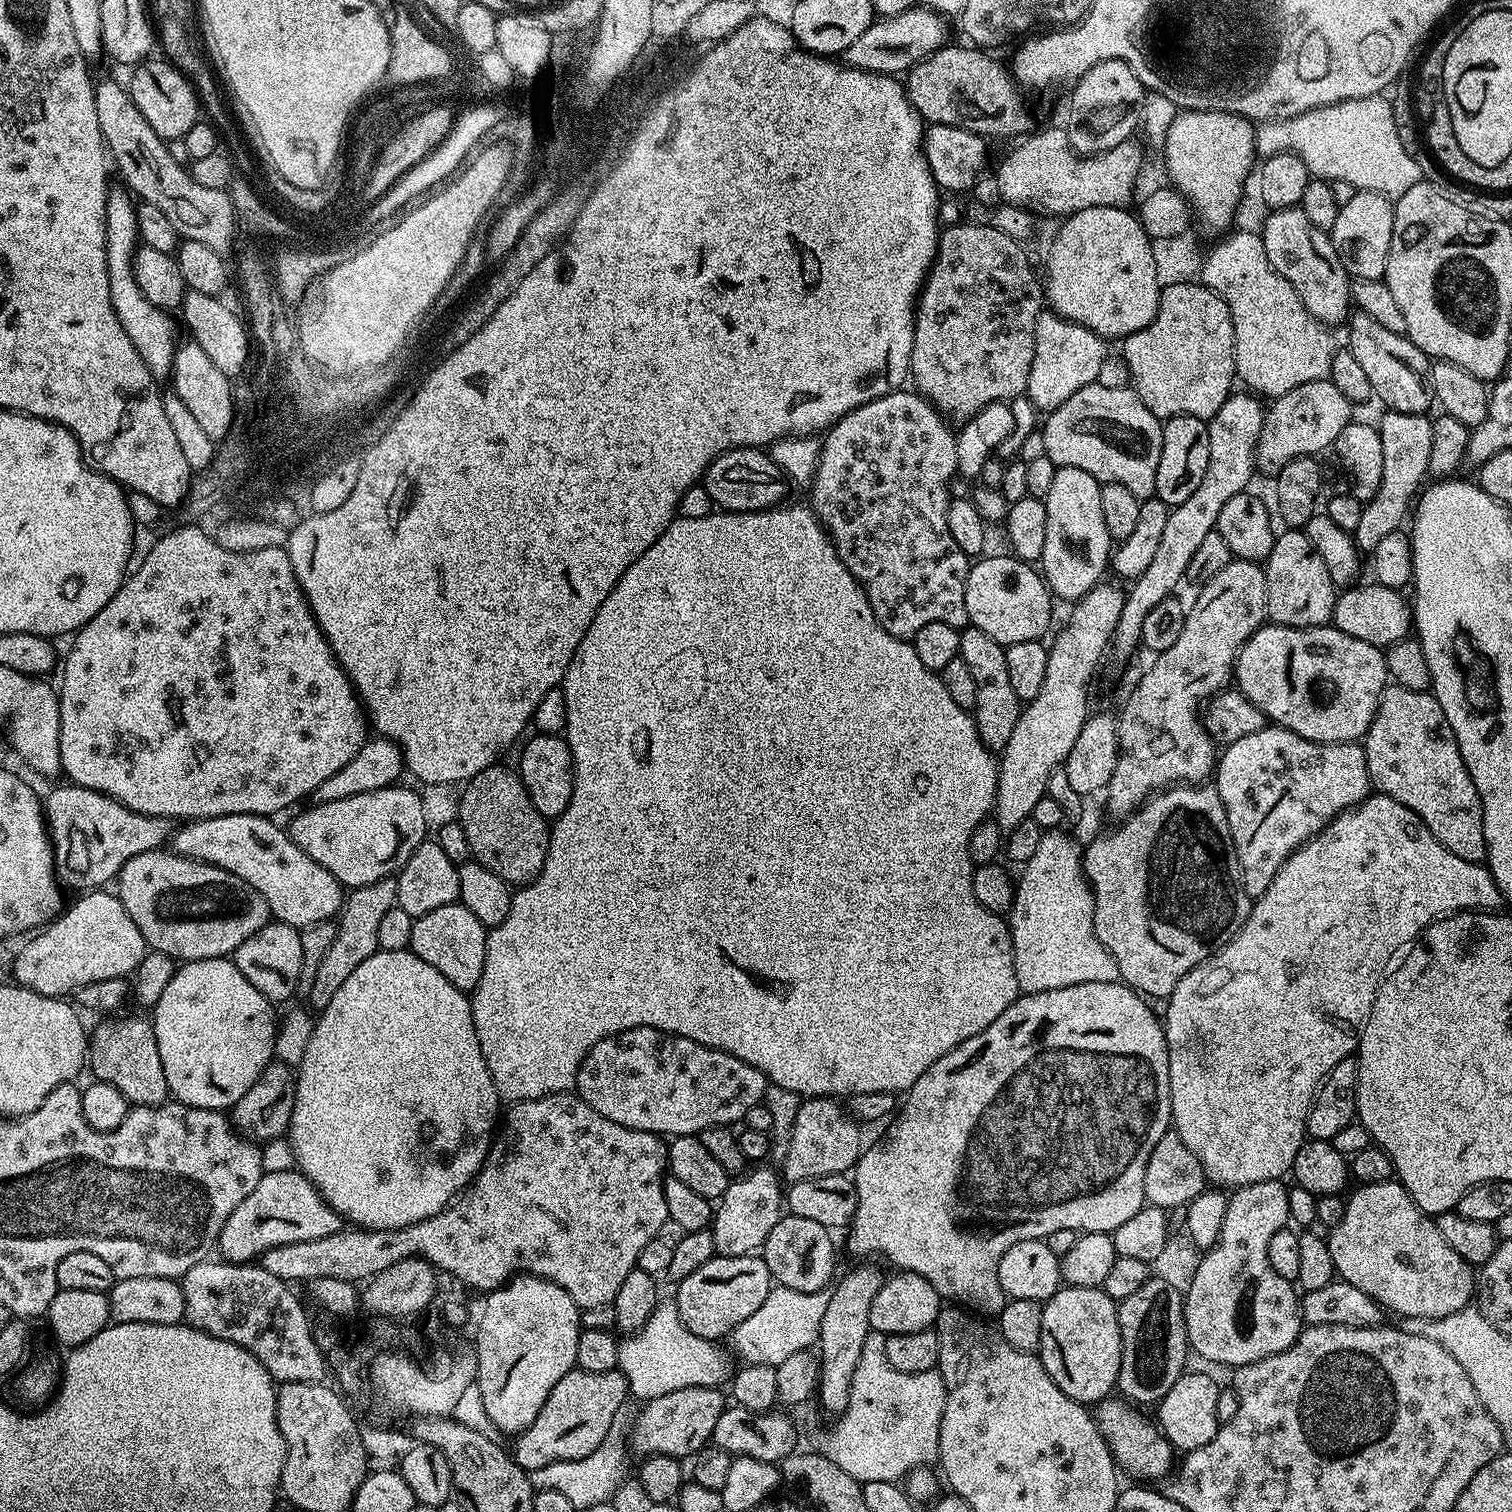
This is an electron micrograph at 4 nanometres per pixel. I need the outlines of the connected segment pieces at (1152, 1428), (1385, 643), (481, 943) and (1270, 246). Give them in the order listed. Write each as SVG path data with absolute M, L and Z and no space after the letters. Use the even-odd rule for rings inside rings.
M1109 1398L1100 1401L1094 1408L1094 1419L1104 1436L1108 1448L1112 1451L1112 1458L1116 1461L1119 1471L1128 1476L1133 1476L1136 1482L1163 1481L1173 1471L1172 1443L1165 1438L1164 1433L1151 1419L1143 1416L1139 1407L1125 1402L1123 1399ZM1140 1411L1140 1412L1139 1412ZM1152 1423L1152 1424L1151 1424Z
M1375 582L1359 584L1345 587L1337 595L1331 623L1342 630L1342 634L1350 634L1350 638L1362 638L1362 642L1370 642L1381 650L1388 649L1399 640L1409 639L1414 628L1414 612L1409 601L1408 604L1404 601L1405 593Z
M459 902L438 906L438 910L430 910L430 914L413 919L414 934L410 950L418 958L430 962L434 970L438 970L448 981L461 992L471 993L482 978L482 970L486 966L486 942L489 929L484 927L470 910Z
M1299 207L1269 211L1259 235L1264 243L1266 258L1270 258L1270 266L1274 266L1274 270L1278 270L1278 274L1294 286L1308 313L1322 325L1343 325L1350 316L1352 285L1348 271L1334 250L1331 235L1318 230L1318 226L1314 226L1314 222L1310 222Z

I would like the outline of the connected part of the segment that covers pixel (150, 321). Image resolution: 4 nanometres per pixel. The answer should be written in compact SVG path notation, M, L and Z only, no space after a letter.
M109 191L106 223L108 225L108 277L110 278L110 298L114 310L118 314L118 322L126 330L130 342L138 350L142 362L152 372L153 377L171 377L172 363L176 357L178 339L176 340L176 324L165 309L154 306L138 290L138 282L134 278L132 258L138 247L136 230L136 208L132 204L133 197L127 191Z

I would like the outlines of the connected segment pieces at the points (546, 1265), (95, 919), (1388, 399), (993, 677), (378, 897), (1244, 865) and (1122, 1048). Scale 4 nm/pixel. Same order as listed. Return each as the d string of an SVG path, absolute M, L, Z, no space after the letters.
M559 1092L533 1100L522 1100L513 1103L509 1108L512 1109L509 1112L507 1109L506 1119L503 1121L498 1135L493 1139L492 1146L488 1149L488 1156L484 1159L484 1166L476 1175L476 1179L468 1185L466 1191L455 1203L445 1208L443 1212L439 1212L437 1216L432 1216L428 1220L422 1221L421 1224L411 1224L394 1230L348 1226L334 1234L326 1234L326 1238L314 1238L306 1242L294 1242L286 1246L271 1248L270 1251L259 1257L259 1267L265 1268L267 1272L274 1274L274 1278L285 1282L291 1282L291 1280L311 1282L318 1278L342 1278L353 1282L367 1282L382 1270L386 1270L386 1266L394 1266L394 1262L402 1262L411 1256L423 1256L441 1273L449 1272L450 1275L457 1276L462 1283L469 1284L472 1288L486 1288L485 1290L503 1288L513 1278L527 1274L532 1278L556 1283L566 1290L567 1294L570 1294L581 1310L611 1305L618 1290L622 1287L622 1282L625 1281L632 1268L636 1267L638 1254L642 1254L642 1250L646 1250L646 1246L663 1233L660 1231L663 1230L664 1224L669 1223L666 1194L664 1193L664 1177L668 1162L665 1141L657 1133L634 1130L622 1126L618 1122L610 1122L610 1118L602 1118L602 1114L598 1114L598 1110L594 1110L594 1106L590 1106L579 1094L572 1092Z
M88 890L81 896L84 897L77 904L69 903L55 920L31 937L33 940L21 952L15 953L12 976L20 987L29 988L43 996L64 998L69 995L67 992L75 993L90 982L102 982L106 978L131 977L136 967L144 961L144 935L138 930L134 918L126 914L126 906L122 906L119 895L112 893L111 896L108 890Z
M1356 310L1351 313L1350 319L1347 321L1346 329L1348 328L1348 344L1346 344L1347 351L1352 352L1354 354L1354 358L1356 361L1362 366L1362 371L1366 373L1366 379L1370 382L1370 386L1372 387L1372 395L1378 401L1381 400L1385 405L1383 406L1385 409L1401 412L1402 414L1424 414L1429 410L1428 407L1433 407L1434 397L1432 394L1432 390L1430 387L1430 357L1426 355L1422 350L1418 350L1418 346L1414 346L1414 342L1410 342L1408 340L1407 335L1405 334L1393 334L1391 330L1385 330L1383 326L1381 326L1378 322L1374 322L1374 318L1370 318L1370 314L1366 314L1365 312Z
M965 627L960 634L960 656L970 666L970 674L974 674L974 682L978 685L978 698L974 709L976 729L984 745L1000 754L1010 740L1010 734L1017 725L1022 709L1018 694L1014 694L1014 686L1010 686L1010 673L1006 670L1005 645L999 644L986 630Z
M395 879L379 880L361 888L353 888L347 893L342 905L342 911L336 924L336 940L326 950L326 958L322 958L322 966L318 966L318 974L314 978L314 986L306 993L306 1000L322 1010L330 1006L330 998L342 987L342 982L366 962L375 952L380 951L378 946L378 929L386 910L397 907Z
M1265 726L1262 730L1258 730L1258 734L1246 734L1246 738L1238 738L1238 742L1227 745L1218 756L1218 763L1214 769L1214 787L1216 793L1222 798L1222 806L1226 810L1226 818L1230 822L1230 834L1234 838L1234 850L1238 854L1238 862L1240 863L1240 877L1244 883L1246 894L1250 898L1263 896L1264 891L1270 886L1270 882L1274 882L1274 878L1278 874L1278 870L1286 862L1286 858L1290 858L1290 854L1298 851L1307 840L1319 836L1335 816L1342 815L1347 808L1355 808L1357 804L1361 804L1370 795L1366 758L1364 757L1363 747L1359 743L1319 744L1279 726Z
M1082 982L1078 986L1062 986L1058 990L1050 990L1049 992L1029 992L1017 995L1016 1000L1010 1006L1006 1006L1006 1010L1002 1010L1002 1014L998 1014L998 1018L994 1018L994 1022L990 1022L990 1026L986 1026L984 1032L979 1032L974 1038L966 1038L966 1042L962 1042L957 1048L942 1054L942 1058L938 1058L938 1062L934 1062L934 1066L930 1066L930 1070L926 1070L926 1074L922 1074L922 1078L918 1078L918 1082L914 1082L914 1086L908 1089L894 1119L887 1125L887 1127L889 1126L888 1136L882 1137L877 1144L872 1144L869 1148L867 1145L861 1151L860 1159L857 1160L854 1169L856 1213L846 1232L848 1248L854 1255L864 1256L860 1258L874 1258L876 1257L874 1255L882 1252L893 1264L893 1269L913 1272L922 1278L926 1278L926 1282L930 1282L930 1286L934 1286L934 1290L938 1290L938 1294L945 1301L962 1302L963 1307L973 1313L983 1314L985 1317L995 1317L1006 1303L1004 1291L998 1282L998 1262L1002 1258L1002 1254L1006 1254L1006 1250L1010 1250L1010 1246L1014 1246L1014 1242L1042 1240L1050 1234L1054 1234L1054 1230L1066 1230L1067 1228L1074 1228L1080 1234L1085 1232L1107 1232L1111 1234L1115 1228L1122 1226L1122 1222L1126 1222L1133 1214L1138 1214L1140 1208L1145 1207L1144 1179L1150 1162L1150 1154L1154 1150L1154 1146L1158 1146L1158 1138L1162 1138L1162 1134L1166 1134L1170 1130L1171 1123L1172 1103L1170 1102L1168 1043L1164 1037L1161 1017L1153 1012L1153 1005L1141 993L1135 992L1133 988L1129 988L1123 982Z

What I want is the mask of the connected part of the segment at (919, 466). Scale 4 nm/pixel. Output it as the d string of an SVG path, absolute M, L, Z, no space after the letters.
M915 391L891 392L866 402L828 429L814 477L814 511L824 525L836 553L864 588L866 598L887 632L911 641L930 622L946 622L963 629L969 623L966 610L966 578L970 558L954 542L948 525L948 487L957 475L958 441L947 428L945 417Z

